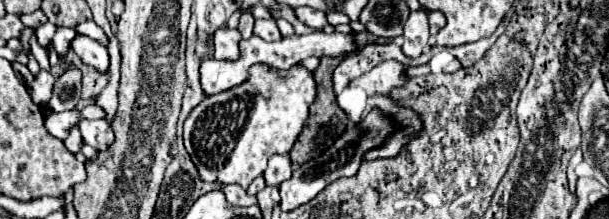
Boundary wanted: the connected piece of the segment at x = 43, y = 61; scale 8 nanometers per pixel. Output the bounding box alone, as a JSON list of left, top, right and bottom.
[31,35,49,71]

